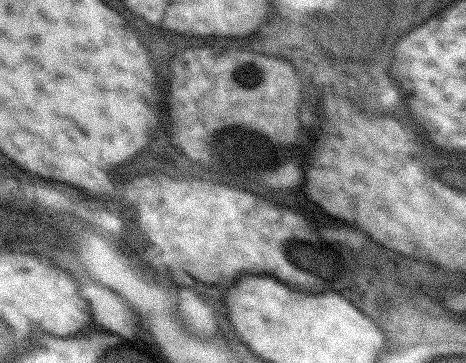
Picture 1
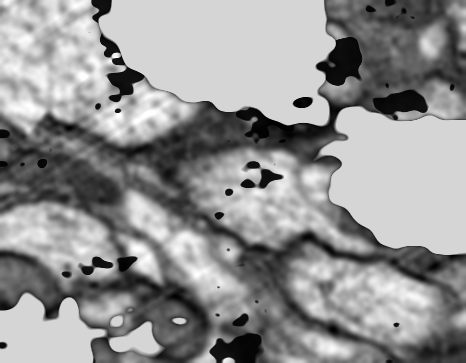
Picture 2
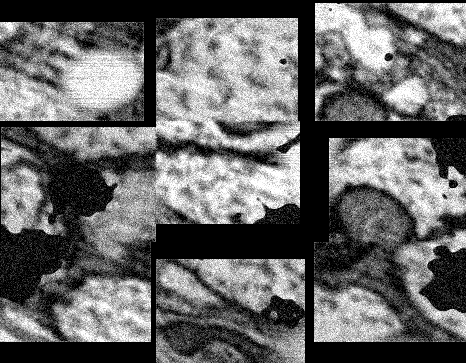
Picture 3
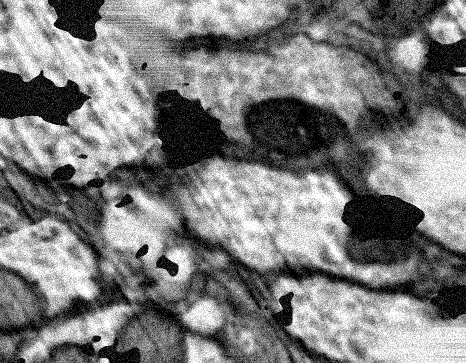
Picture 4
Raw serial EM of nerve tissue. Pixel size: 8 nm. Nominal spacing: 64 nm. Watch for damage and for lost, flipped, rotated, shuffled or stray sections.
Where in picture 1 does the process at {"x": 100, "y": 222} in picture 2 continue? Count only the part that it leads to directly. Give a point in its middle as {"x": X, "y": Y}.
{"x": 31, "y": 298}

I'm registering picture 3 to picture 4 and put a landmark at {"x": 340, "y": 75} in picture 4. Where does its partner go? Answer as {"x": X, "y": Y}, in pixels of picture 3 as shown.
{"x": 55, "y": 109}

